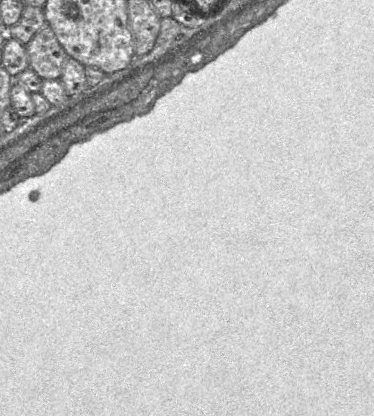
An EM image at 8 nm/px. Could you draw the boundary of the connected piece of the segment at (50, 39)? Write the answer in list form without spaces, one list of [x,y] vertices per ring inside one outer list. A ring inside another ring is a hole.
[[[45,24],[25,47],[29,68],[42,80],[60,79],[68,55],[48,24]]]

